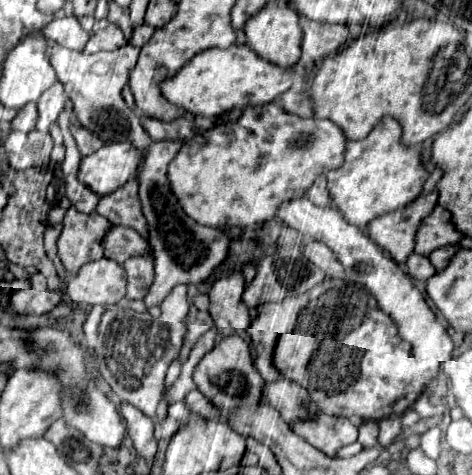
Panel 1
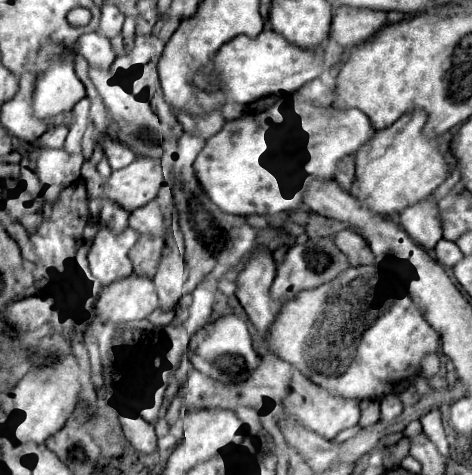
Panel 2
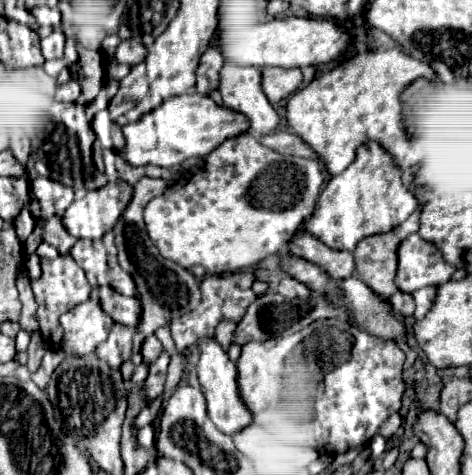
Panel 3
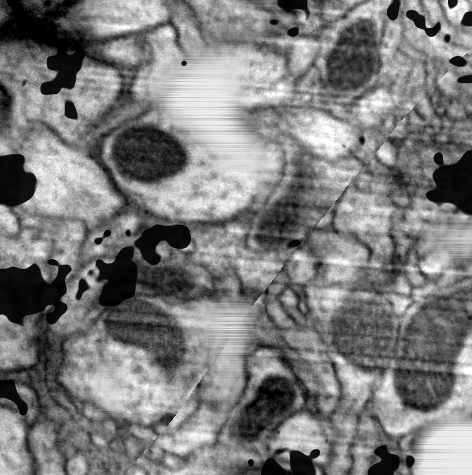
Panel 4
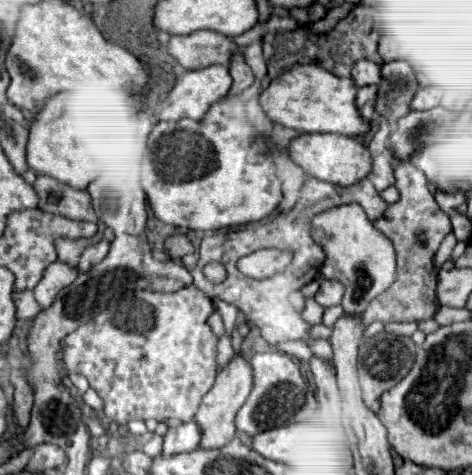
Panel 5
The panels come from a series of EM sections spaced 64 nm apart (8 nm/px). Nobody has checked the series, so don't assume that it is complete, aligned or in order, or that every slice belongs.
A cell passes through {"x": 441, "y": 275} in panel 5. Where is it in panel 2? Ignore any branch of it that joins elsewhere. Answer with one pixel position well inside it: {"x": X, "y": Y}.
{"x": 25, "y": 315}

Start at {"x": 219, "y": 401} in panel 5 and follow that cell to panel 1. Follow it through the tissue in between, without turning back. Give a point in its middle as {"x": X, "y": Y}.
{"x": 227, "y": 309}

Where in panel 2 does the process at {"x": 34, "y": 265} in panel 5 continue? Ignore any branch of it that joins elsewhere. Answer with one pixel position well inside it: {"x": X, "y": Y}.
{"x": 461, "y": 213}

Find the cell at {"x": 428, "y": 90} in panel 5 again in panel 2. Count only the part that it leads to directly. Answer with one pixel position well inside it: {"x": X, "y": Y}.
{"x": 54, "y": 140}

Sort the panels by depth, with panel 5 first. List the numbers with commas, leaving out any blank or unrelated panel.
5, 4, 3, 1, 2

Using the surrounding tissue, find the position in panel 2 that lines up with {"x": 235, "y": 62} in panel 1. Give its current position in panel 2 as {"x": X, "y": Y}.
{"x": 262, "y": 50}

